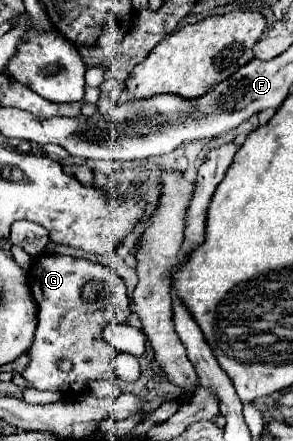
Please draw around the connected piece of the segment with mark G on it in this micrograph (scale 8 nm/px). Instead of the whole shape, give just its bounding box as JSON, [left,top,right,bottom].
[23,255,131,397]

